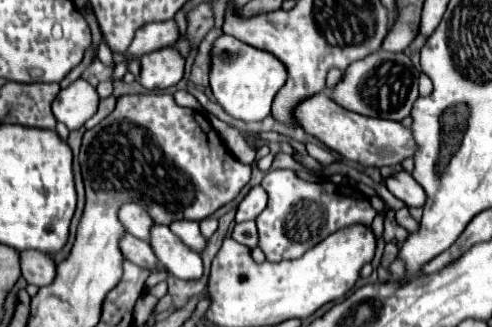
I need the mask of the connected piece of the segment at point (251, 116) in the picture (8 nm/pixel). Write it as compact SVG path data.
M223 35L213 45L211 65L211 89L217 103L233 117L247 123L263 121L271 113L271 103L277 91L285 85L287 71L277 57L267 51L259 51L231 35Z

